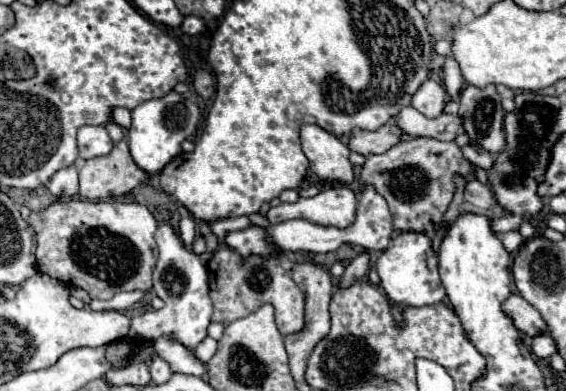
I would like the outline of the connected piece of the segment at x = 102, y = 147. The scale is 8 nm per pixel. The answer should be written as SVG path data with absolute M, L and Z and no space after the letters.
M81 126L77 132L77 144L79 144L79 156L89 160L95 156L109 154L109 144L113 148L113 142L105 130L105 126Z

